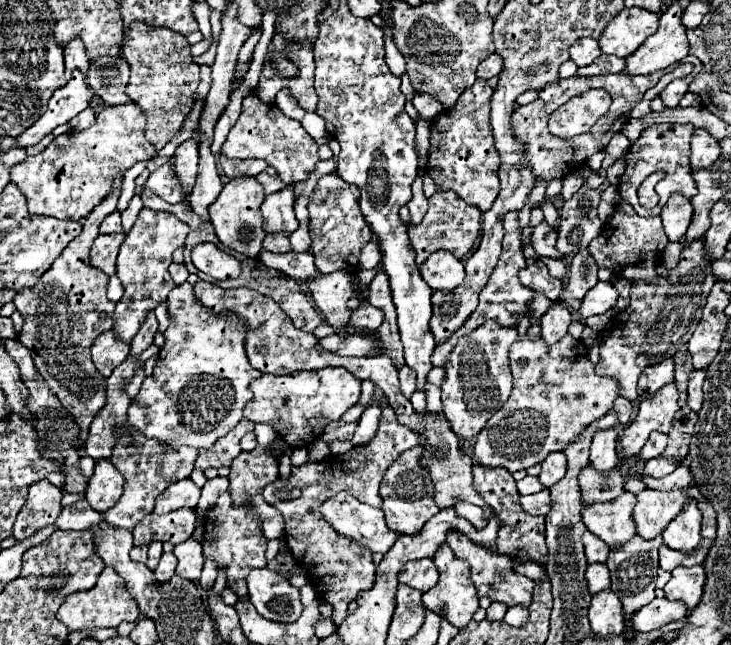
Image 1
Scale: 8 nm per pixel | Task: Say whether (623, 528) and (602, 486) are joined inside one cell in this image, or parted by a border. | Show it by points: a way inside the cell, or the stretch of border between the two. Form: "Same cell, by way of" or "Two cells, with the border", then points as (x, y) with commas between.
Two cells, with the border (583, 508), (590, 507), (590, 505), (595, 505), (599, 502), (614, 501), (614, 499), (618, 499), (618, 497), (621, 497), (625, 493), (625, 491)

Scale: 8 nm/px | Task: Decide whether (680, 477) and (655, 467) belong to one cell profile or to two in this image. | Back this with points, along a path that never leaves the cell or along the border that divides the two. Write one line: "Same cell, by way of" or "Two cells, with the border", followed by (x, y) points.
Two cells, with the border (642, 475), (656, 479), (665, 477), (666, 475), (672, 473), (672, 471), (674, 471), (676, 467), (678, 467), (680, 461)

